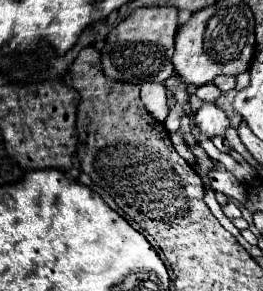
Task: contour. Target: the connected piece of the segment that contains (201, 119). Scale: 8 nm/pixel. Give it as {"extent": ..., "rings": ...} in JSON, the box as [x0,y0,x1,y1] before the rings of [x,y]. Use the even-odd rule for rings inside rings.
{"extent":[194,103,230,139],"rings":[[[204,103],[196,115],[194,115],[198,127],[202,129],[202,133],[206,133],[210,139],[214,135],[224,135],[224,131],[230,127],[230,119],[226,115],[226,111],[222,107],[218,107],[216,103]]]}

